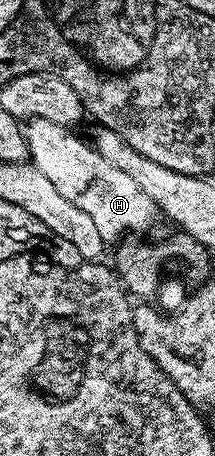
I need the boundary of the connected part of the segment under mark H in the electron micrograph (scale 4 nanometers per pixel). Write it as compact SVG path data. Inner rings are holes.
M35 117L25 126L24 132L30 149L29 160L55 185L56 191L68 199L68 203L80 207L80 211L96 223L96 231L100 231L103 242L117 242L127 235L145 234L142 232L152 228L154 220L159 220L158 205L152 203L152 199L148 199L148 195L144 195L144 191L140 191L137 183L120 171L120 167L108 163L87 138L85 141L77 137L73 128Z

